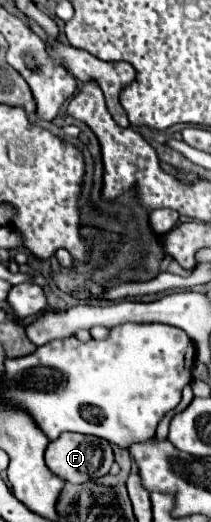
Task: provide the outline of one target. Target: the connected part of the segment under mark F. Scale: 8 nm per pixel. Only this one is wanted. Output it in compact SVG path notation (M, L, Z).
M64 432L64 434L60 434L56 440L52 440L48 444L48 448L46 448L46 464L62 480L72 482L72 484L84 484L86 480L106 476L110 466L114 464L114 454L112 454L112 446L106 444L106 440L102 440L102 438Z

